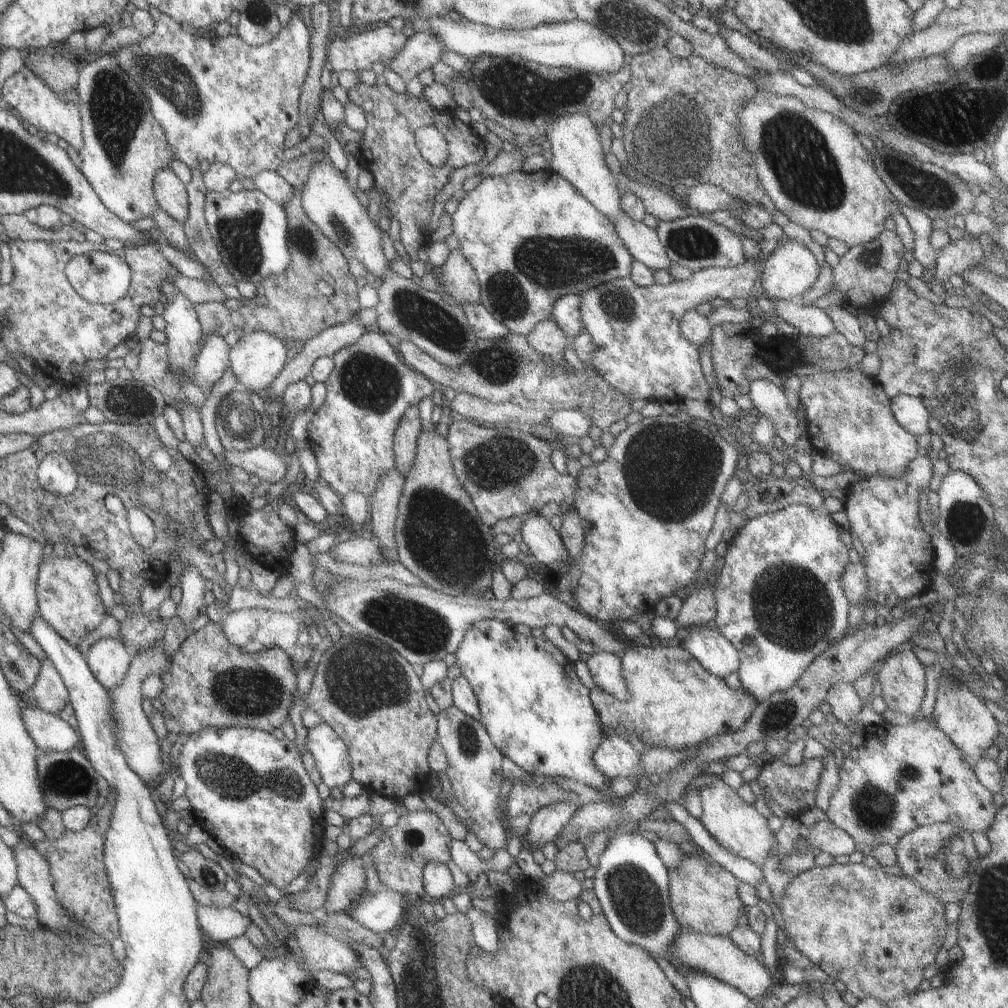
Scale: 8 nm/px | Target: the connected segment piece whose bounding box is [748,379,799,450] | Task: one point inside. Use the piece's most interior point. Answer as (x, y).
(767, 399)

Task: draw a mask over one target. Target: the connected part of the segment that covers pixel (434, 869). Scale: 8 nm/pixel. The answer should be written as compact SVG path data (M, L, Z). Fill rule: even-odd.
M429 861L425 864L421 875L424 895L427 894L438 902L447 898L447 894L455 885L453 873L454 871L441 862Z

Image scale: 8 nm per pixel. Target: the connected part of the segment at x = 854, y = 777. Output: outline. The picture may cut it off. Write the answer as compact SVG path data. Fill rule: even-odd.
M917 719L909 722L909 724L903 725L890 725L889 723L882 722L880 725L865 726L863 731L864 743L857 748L851 747L849 754L843 756L843 760L837 769L838 780L837 786L835 786L835 792L833 792L833 796L829 796L828 808L823 813L835 828L845 832L856 845L866 844L870 847L876 847L879 844L893 847L897 840L899 840L899 837L903 836L906 832L913 830L915 827L933 823L953 824L953 826L961 828L961 830L967 830L967 832L982 833L991 826L991 820L993 820L996 810L991 801L992 793L986 788L983 788L975 778L972 771L972 761L961 760L963 756L961 756L961 752L959 752L951 740L949 740L935 724L929 724L928 721L927 719Z

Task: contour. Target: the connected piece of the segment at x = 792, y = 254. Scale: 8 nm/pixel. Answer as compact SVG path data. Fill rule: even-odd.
M786 238L777 244L777 248L763 260L760 276L761 288L765 298L775 298L775 300L795 300L811 288L816 281L819 266L815 262L815 257L803 244Z

